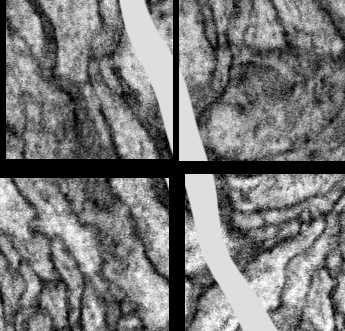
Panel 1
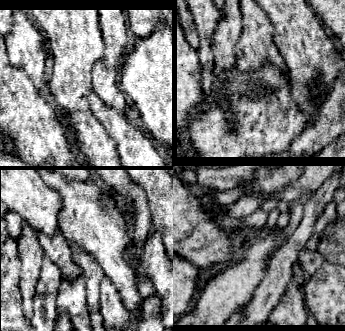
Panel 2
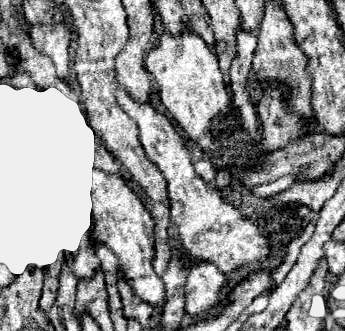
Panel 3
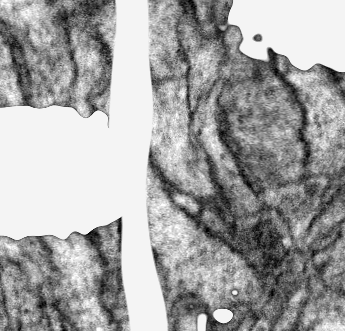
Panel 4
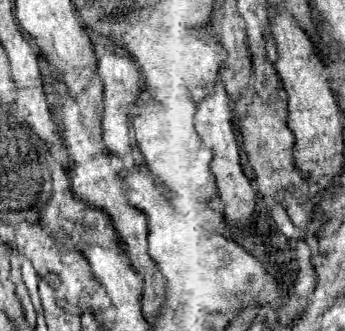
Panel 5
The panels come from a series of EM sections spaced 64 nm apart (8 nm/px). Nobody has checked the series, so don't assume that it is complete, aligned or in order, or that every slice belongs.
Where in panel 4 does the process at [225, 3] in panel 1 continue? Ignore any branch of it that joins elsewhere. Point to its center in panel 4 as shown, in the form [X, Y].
[207, 55]

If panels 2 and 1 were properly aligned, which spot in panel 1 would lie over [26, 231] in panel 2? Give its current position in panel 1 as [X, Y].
[5, 247]

